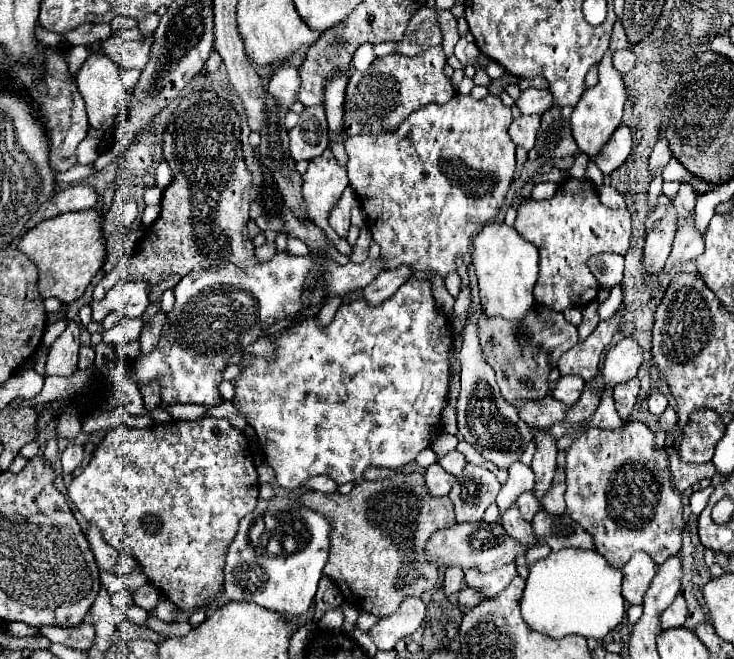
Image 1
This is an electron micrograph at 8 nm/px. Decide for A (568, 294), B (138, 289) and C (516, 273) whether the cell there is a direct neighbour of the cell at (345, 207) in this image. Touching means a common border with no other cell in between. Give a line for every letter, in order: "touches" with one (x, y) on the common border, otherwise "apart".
A: apart
B: apart
C: apart

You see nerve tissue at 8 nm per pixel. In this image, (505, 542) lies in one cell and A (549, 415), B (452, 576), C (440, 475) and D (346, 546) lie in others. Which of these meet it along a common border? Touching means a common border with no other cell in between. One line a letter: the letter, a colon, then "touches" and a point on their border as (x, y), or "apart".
A: apart
B: touches (455, 565)
C: apart
D: touches (428, 541)

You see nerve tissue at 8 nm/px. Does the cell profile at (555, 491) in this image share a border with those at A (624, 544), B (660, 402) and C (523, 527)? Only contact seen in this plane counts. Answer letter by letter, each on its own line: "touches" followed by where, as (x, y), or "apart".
A: touches (565, 491)
B: apart
C: apart

